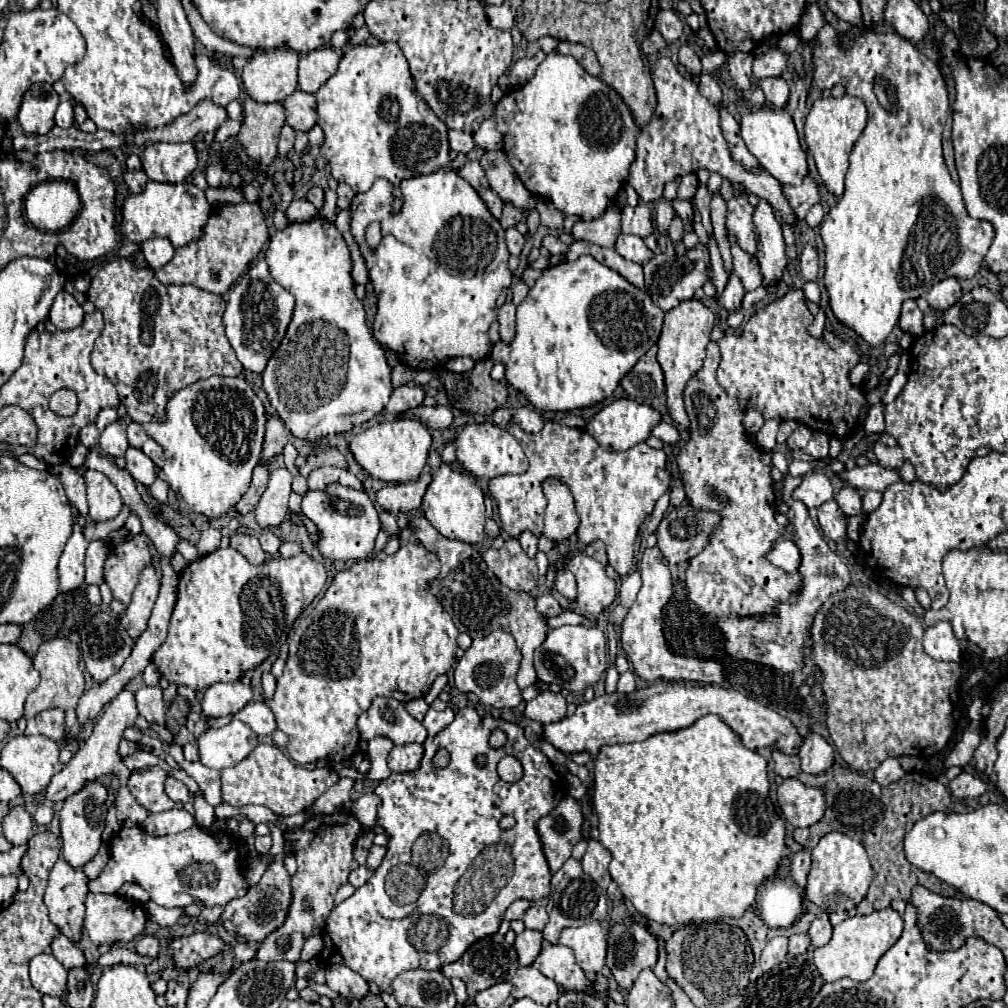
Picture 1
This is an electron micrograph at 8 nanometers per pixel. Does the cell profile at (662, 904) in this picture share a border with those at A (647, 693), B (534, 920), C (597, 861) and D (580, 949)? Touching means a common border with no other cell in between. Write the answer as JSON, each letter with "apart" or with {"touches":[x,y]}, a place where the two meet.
{"A":{"touches":[685,727]},"B":"apart","C":{"touches":[610,860]},"D":"apart"}

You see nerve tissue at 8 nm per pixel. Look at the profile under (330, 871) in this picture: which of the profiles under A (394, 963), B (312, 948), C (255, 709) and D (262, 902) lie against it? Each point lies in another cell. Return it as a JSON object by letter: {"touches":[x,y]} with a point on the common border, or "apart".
{"A":{"touches":[327,919]},"B":{"touches":[307,939]},"C":"apart","D":{"touches":[287,913]}}

